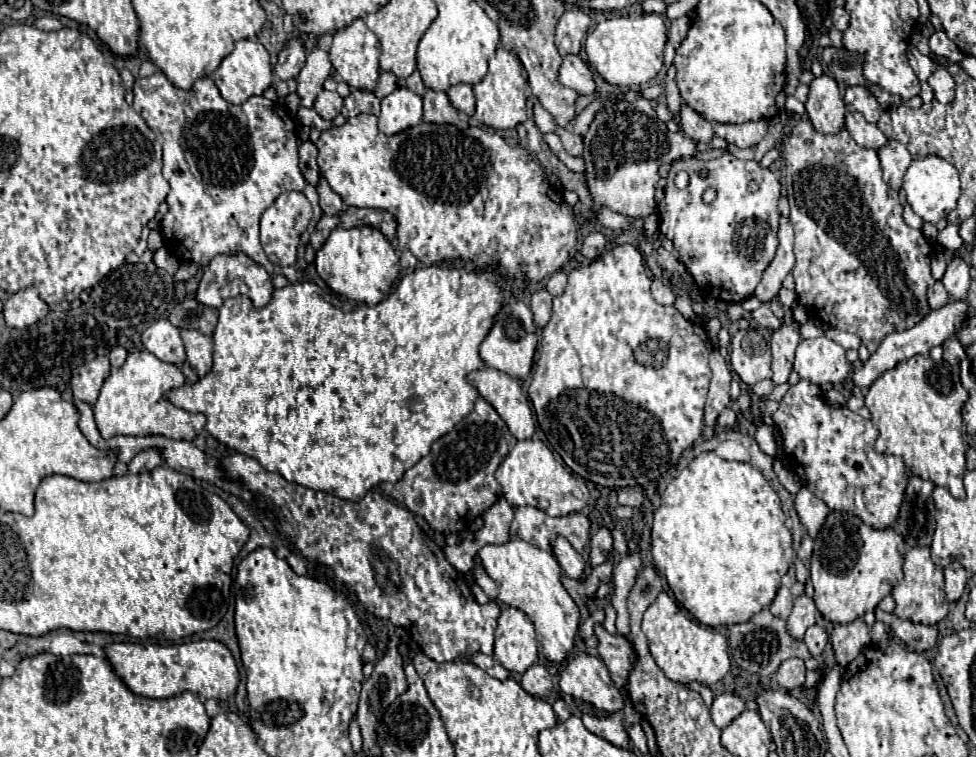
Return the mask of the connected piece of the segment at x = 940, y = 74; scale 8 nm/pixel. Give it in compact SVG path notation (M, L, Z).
M939 67L939 69L927 79L927 83L929 83L929 87L933 89L935 99L937 99L939 103L949 103L949 101L953 99L953 95L955 95L955 81L953 81L953 77L947 73L945 67Z

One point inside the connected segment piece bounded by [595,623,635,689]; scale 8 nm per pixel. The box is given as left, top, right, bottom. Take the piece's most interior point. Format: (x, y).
(615, 651)

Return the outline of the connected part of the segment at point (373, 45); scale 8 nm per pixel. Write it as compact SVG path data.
M355 19L351 25L333 35L333 47L329 51L329 59L347 85L359 91L373 91L377 87L377 77L379 77L379 53L381 45L375 33L369 31L363 19Z

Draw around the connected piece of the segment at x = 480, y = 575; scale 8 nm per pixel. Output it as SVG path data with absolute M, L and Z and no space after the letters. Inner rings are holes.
M479 557L475 559L475 567L473 567L473 575L477 577L477 585L495 601L497 599L497 585L495 585L495 581L493 579L489 579L487 575L485 575L485 571L479 567Z

